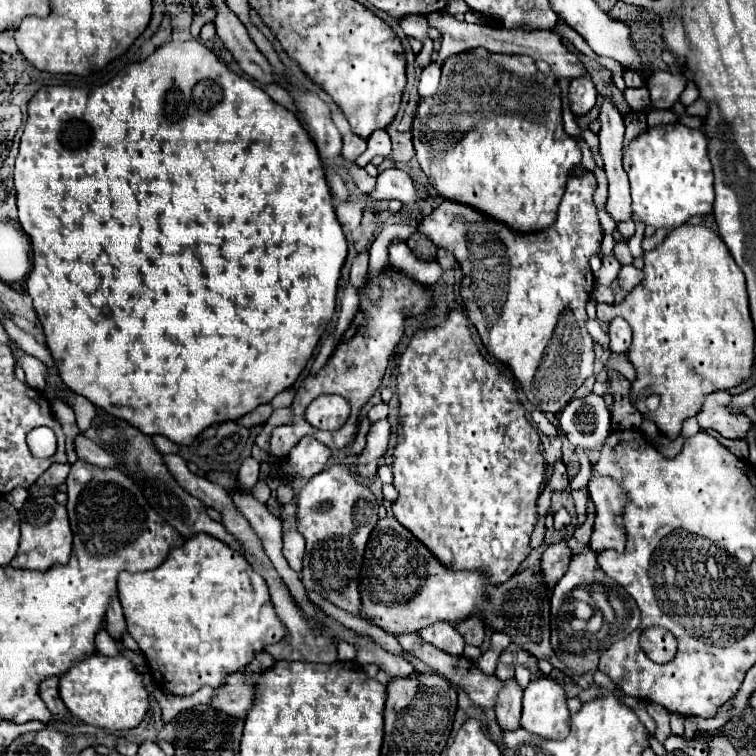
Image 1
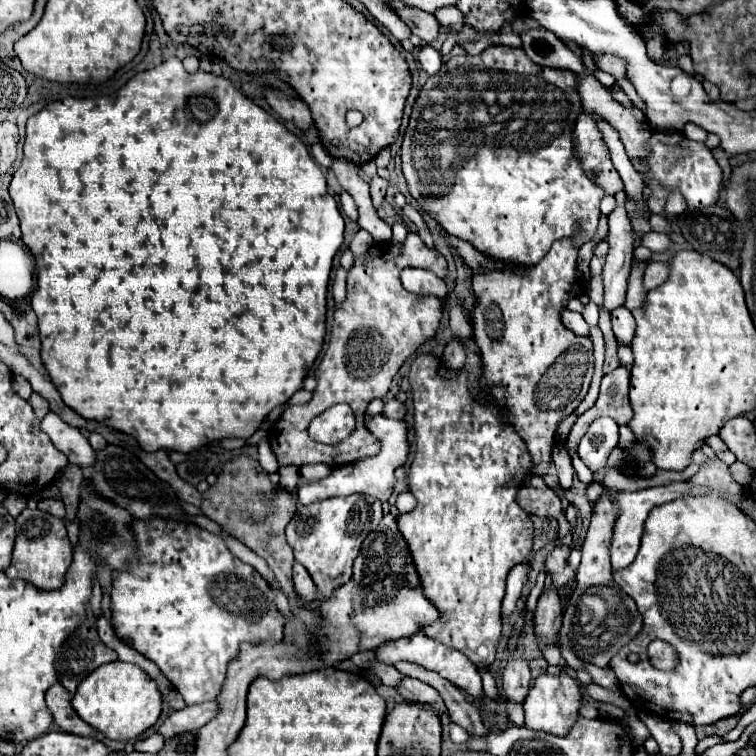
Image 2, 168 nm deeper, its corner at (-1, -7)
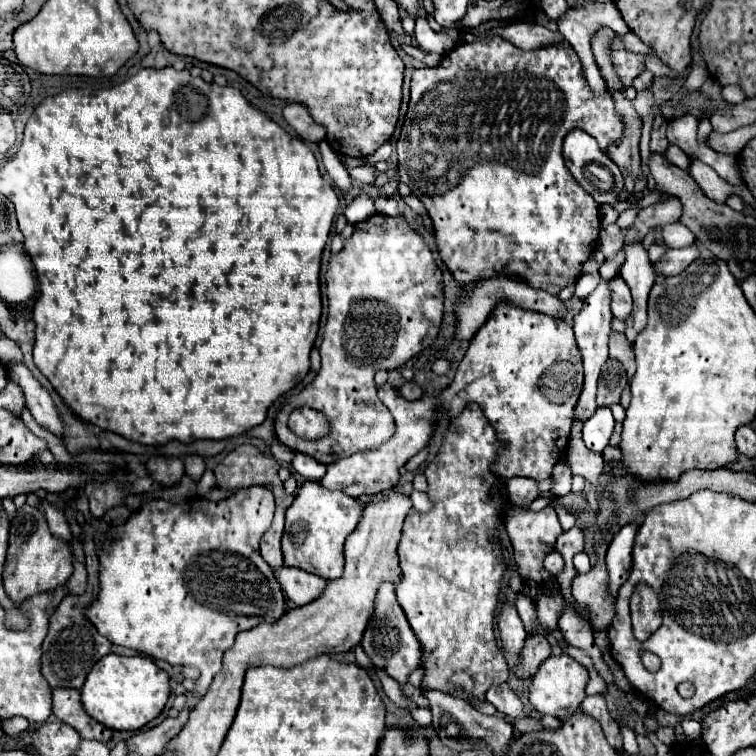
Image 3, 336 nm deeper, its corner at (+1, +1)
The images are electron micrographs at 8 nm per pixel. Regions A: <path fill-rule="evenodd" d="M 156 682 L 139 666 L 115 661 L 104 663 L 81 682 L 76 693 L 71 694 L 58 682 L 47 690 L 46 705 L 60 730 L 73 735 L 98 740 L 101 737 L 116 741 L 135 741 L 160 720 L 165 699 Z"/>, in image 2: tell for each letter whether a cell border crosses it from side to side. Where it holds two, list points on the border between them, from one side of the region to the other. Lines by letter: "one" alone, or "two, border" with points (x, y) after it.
A: two, border (74, 694), (70, 700), (72, 708), (99, 735)

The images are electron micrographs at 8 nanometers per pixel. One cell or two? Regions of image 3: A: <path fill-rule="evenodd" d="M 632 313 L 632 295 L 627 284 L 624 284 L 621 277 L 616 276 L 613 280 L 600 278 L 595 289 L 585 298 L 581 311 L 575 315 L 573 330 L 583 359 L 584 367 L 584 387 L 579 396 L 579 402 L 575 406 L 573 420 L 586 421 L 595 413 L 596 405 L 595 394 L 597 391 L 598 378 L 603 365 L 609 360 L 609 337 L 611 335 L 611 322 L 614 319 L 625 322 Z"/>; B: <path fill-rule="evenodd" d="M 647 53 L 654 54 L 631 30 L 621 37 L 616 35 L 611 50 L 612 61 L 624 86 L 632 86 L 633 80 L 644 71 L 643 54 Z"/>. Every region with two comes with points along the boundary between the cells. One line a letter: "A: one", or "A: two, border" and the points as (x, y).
A: two, border (611, 280), (609, 284), (610, 308), (613, 317)
B: two, border (621, 37), (621, 45), (626, 50), (642, 54)

